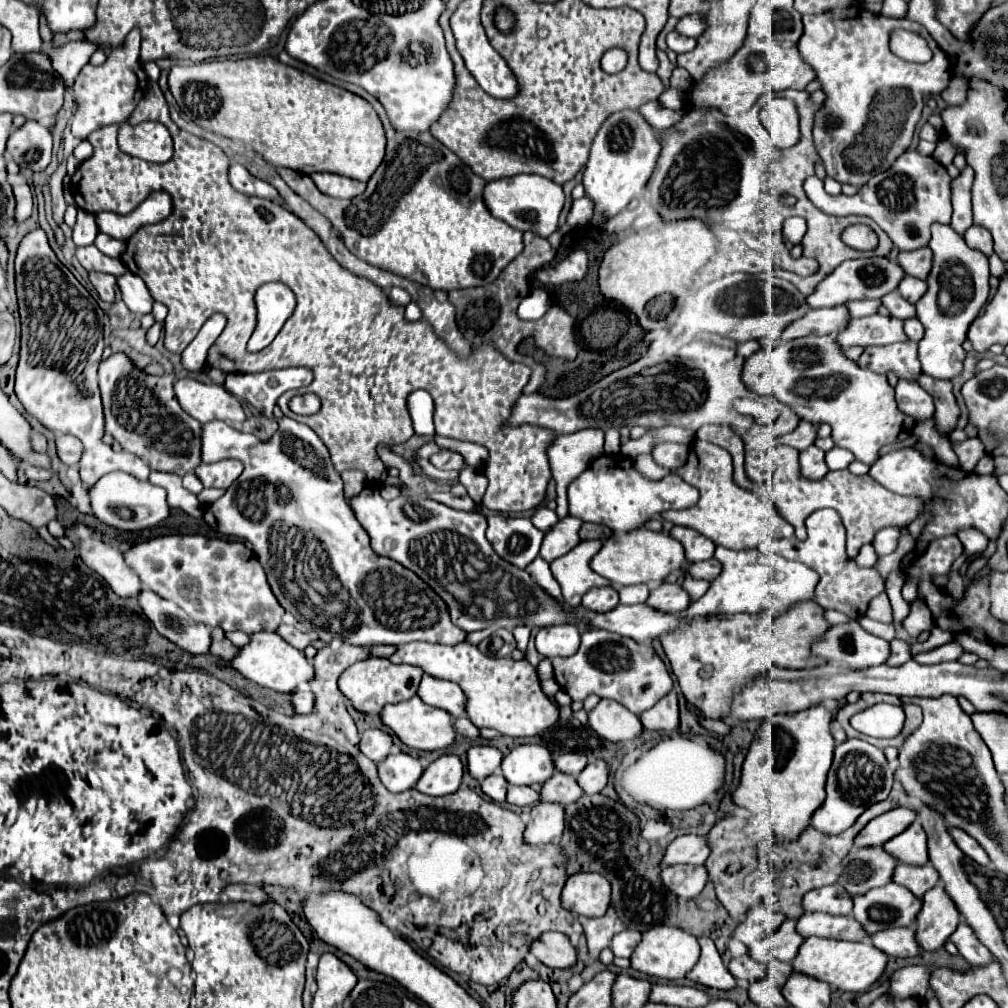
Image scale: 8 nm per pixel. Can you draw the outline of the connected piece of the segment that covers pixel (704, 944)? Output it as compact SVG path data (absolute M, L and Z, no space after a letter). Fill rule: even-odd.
M709 937L699 939L701 945L701 957L695 967L689 971L687 979L693 983L701 983L703 987L709 989L735 989L735 979L729 975L727 967L721 961L721 955L715 947L715 943Z

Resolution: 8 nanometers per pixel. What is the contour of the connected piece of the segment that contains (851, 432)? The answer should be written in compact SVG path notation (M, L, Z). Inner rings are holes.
M811 335L777 347L763 347L745 359L743 383L759 395L777 397L813 425L831 425L837 447L843 447L859 461L873 465L879 459L881 447L897 443L903 433L905 439L911 435L915 421L899 411L895 389L889 385L887 377L863 371L855 361L845 357L835 339L837 335ZM827 381L833 381L833 385L827 385Z

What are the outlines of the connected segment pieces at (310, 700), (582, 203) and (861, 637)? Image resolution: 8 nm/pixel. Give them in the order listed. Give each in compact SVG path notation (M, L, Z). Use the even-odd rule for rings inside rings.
M307 687L297 689L297 693L293 693L293 707L301 715L311 713L315 707L315 695L311 693L311 689L307 689Z
M587 197L573 201L573 205L567 213L567 225L569 227L585 227L591 223L591 219L593 219L593 203Z
M857 621L831 625L815 643L811 653L825 663L839 663L841 667L867 669L885 663L889 657L889 643L867 633Z

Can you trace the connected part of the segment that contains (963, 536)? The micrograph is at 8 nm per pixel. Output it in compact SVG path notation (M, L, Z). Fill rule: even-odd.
M963 529L957 533L959 541L963 543L963 555L956 559L951 567L951 571L959 570L960 567L971 557L971 555L977 555L981 551L985 551L987 547L987 537L981 533L981 531L975 531L975 529Z

